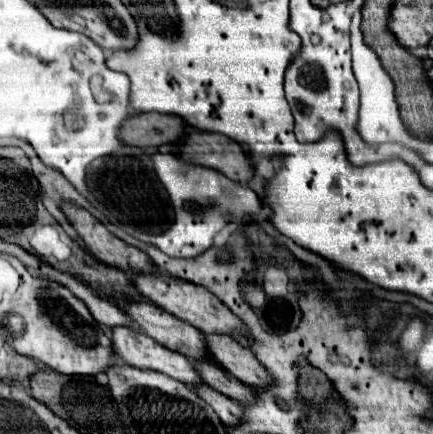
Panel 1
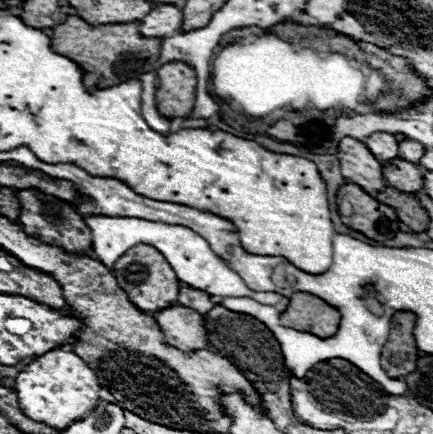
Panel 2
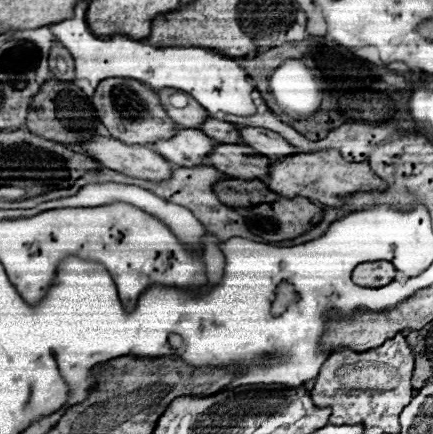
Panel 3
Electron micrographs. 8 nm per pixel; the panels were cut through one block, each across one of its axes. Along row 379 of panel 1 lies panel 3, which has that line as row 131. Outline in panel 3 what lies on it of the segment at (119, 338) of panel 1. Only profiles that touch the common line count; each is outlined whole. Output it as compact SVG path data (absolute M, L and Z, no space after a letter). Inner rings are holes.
M176 128L172 138L148 144L148 148L158 152L162 158L168 158L176 166L198 166L206 162L204 156L210 152L212 144L214 142L200 130Z

